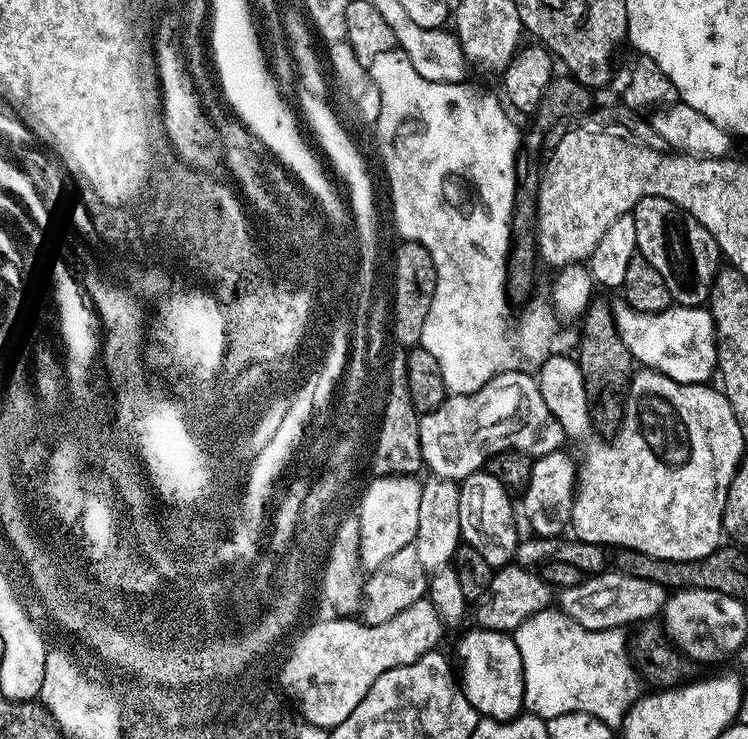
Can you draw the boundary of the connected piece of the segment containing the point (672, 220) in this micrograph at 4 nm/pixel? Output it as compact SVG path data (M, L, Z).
M647 196L638 201L631 211L634 227L638 229L637 253L666 278L666 290L670 290L673 305L682 308L699 308L707 305L708 295L712 293L712 283L722 264L722 253L716 239L690 213L683 212L674 202L657 196Z

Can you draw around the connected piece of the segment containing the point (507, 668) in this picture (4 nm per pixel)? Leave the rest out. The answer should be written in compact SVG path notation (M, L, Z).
M490 626L466 633L456 644L456 660L460 688L470 706L474 706L481 717L515 720L521 715L524 708L524 671L518 646L509 633L496 632Z

